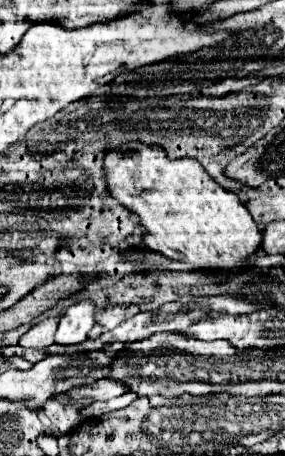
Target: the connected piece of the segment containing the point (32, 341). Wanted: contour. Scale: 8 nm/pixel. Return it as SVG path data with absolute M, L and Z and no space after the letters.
M48 318L48 320L36 324L30 332L26 332L26 334L20 338L20 346L42 350L42 348L54 344L56 326L58 326L58 318Z

